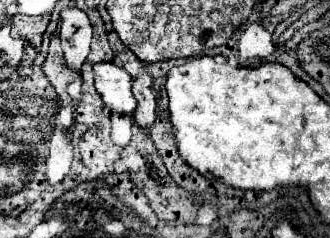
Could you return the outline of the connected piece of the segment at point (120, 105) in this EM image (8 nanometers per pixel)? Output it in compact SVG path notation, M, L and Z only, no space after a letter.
M101 62L95 64L95 88L103 98L103 104L123 116L131 116L137 108L137 100L131 90L131 76L125 68L117 66L115 62Z

